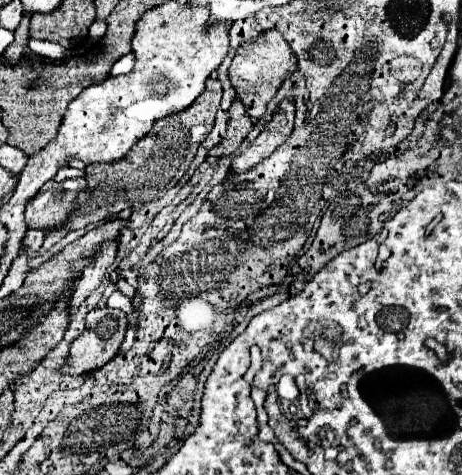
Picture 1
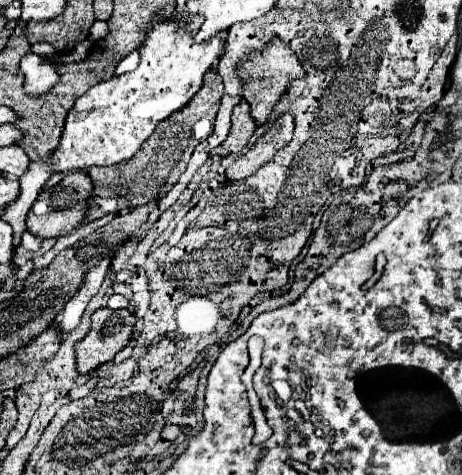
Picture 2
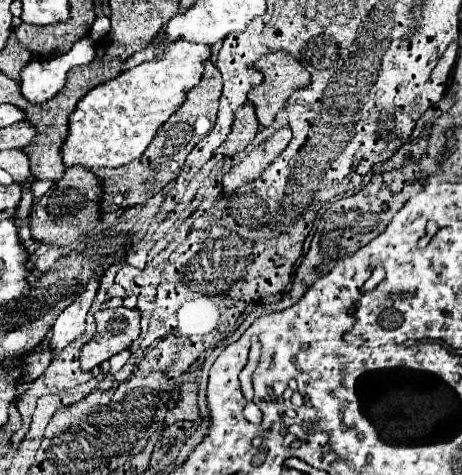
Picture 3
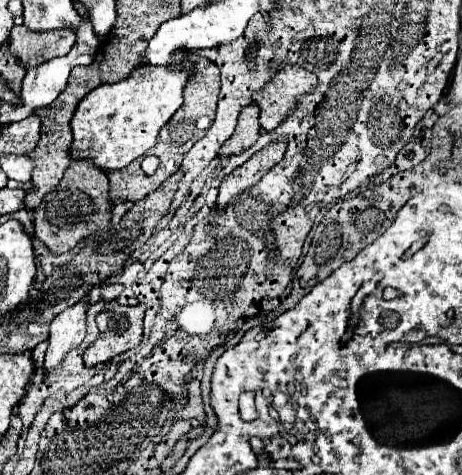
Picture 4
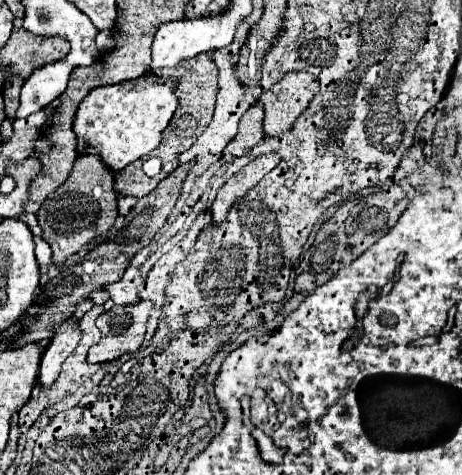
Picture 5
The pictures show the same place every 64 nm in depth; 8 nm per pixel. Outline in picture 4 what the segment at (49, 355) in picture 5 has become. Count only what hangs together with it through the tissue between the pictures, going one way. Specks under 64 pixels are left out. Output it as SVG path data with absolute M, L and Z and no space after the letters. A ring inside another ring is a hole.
M80 300L80 304L74 304L56 320L50 324L50 338L48 338L48 350L46 350L46 360L44 360L44 372L50 374L56 370L66 354L76 348L86 336L86 300Z

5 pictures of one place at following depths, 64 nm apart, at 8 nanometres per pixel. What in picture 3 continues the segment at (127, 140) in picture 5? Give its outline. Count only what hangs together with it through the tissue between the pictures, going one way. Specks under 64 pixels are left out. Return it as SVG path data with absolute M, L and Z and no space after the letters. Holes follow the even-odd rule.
M178 40L166 46L164 60L144 62L122 76L92 88L70 114L70 134L62 148L66 166L82 164L94 168L120 168L140 158L158 128L182 106L186 92L200 82L204 60L212 48Z

